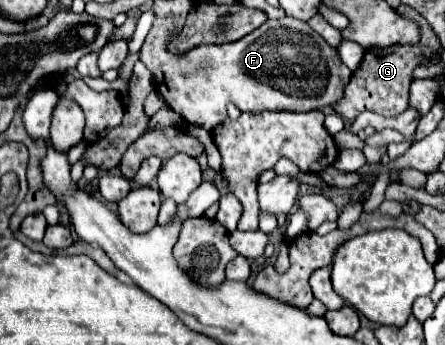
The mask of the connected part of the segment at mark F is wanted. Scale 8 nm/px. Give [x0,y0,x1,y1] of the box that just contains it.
[140,17,350,131]

